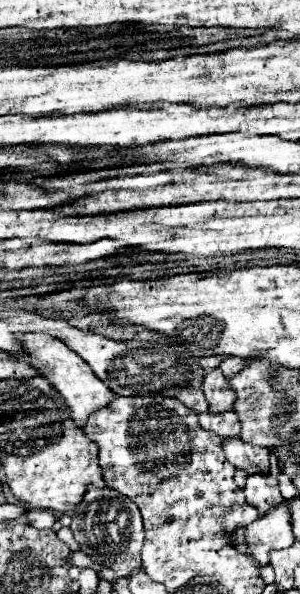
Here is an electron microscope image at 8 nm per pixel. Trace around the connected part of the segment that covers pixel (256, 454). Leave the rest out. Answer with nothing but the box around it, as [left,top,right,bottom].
[223,438,269,474]

